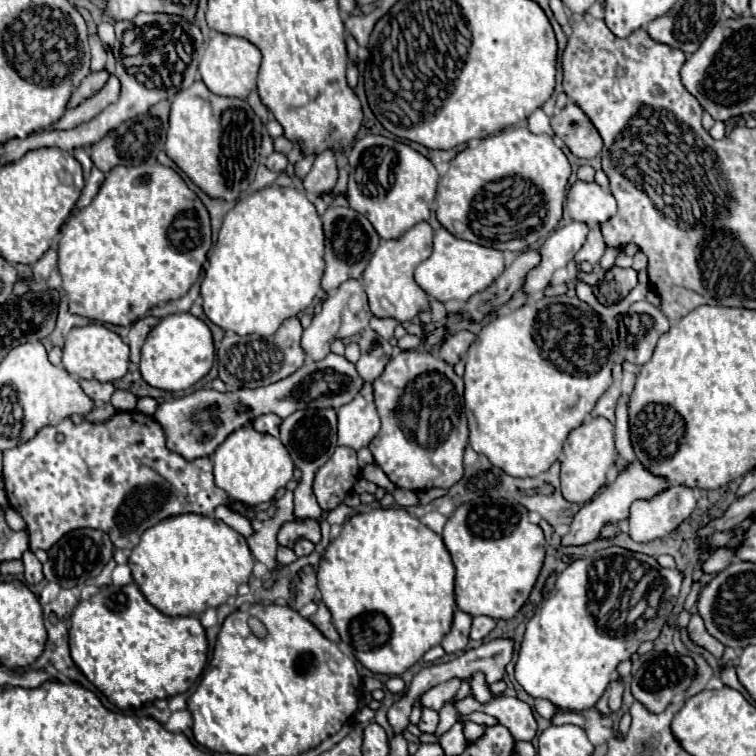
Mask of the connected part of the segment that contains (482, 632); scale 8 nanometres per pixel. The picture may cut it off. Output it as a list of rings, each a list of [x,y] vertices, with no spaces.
[[[474,617],[472,621],[472,631],[470,631],[470,639],[480,641],[484,639],[492,629],[496,627],[496,621],[490,617]]]

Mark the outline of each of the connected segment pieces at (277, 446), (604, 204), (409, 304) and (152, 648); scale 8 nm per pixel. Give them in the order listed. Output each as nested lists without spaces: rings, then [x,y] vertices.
[[[242,427],[234,431],[212,455],[214,461],[214,477],[216,485],[224,489],[232,499],[242,501],[246,505],[258,505],[264,501],[270,501],[280,487],[286,487],[286,483],[294,477],[294,463],[282,445],[280,439],[258,433],[252,427]]]
[[[578,179],[568,191],[568,211],[574,221],[600,225],[616,213],[616,199],[598,183]]]
[[[418,223],[406,235],[398,241],[386,241],[378,247],[374,253],[374,259],[370,261],[370,267],[366,267],[362,275],[364,289],[370,299],[370,311],[378,319],[396,319],[398,323],[412,321],[418,317],[418,313],[430,309],[430,297],[418,283],[414,281],[414,269],[430,257],[432,251],[432,227],[428,223]]]
[[[136,583],[102,587],[94,597],[80,601],[70,617],[70,655],[86,679],[120,709],[138,709],[156,699],[184,693],[200,677],[208,659],[204,627],[196,617],[168,617],[150,605]]]

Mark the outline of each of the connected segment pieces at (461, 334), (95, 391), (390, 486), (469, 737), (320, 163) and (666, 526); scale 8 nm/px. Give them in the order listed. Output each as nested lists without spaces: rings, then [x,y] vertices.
[[[458,331],[450,339],[446,339],[446,343],[440,347],[438,355],[442,361],[456,365],[460,359],[464,359],[472,341],[474,341],[474,335],[470,331]]]
[[[82,379],[80,385],[86,391],[86,395],[94,399],[94,403],[108,403],[110,397],[112,397],[112,393],[116,391],[112,383],[100,383],[100,381],[94,381],[94,379],[92,381]]]
[[[366,465],[364,469],[362,469],[362,477],[364,479],[368,479],[368,481],[372,481],[372,483],[376,483],[378,487],[382,487],[382,489],[386,489],[386,493],[394,493],[394,483],[386,477],[386,473],[378,467],[378,465]]]
[[[466,723],[464,727],[464,737],[468,743],[478,741],[482,735],[486,733],[486,725],[478,725],[478,723]]]
[[[324,151],[314,159],[314,165],[304,179],[304,189],[306,193],[316,193],[316,195],[330,193],[336,185],[336,179],[338,179],[338,171],[336,171],[334,153]]]
[[[672,485],[666,491],[660,491],[658,495],[654,495],[652,499],[638,499],[630,507],[628,535],[636,543],[648,543],[654,539],[662,539],[662,537],[670,535],[672,531],[676,531],[680,527],[680,523],[692,513],[694,507],[696,507],[694,491],[688,487],[682,487],[682,485]]]

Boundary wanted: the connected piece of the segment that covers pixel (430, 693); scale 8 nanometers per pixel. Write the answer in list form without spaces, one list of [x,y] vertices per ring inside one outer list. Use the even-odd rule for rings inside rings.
[[[452,679],[452,681],[444,681],[444,683],[438,683],[434,687],[430,687],[422,697],[420,697],[420,705],[422,707],[428,707],[428,709],[434,709],[434,711],[440,711],[446,703],[452,703],[458,689],[460,689],[460,679]]]

